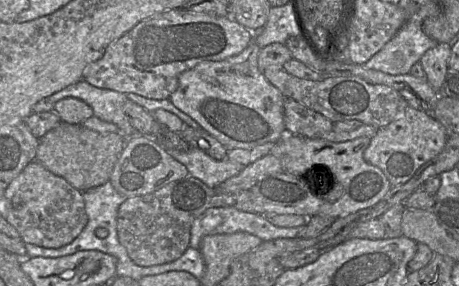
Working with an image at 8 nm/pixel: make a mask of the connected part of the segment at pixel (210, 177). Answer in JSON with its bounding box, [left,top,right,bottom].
[165,147,245,188]

